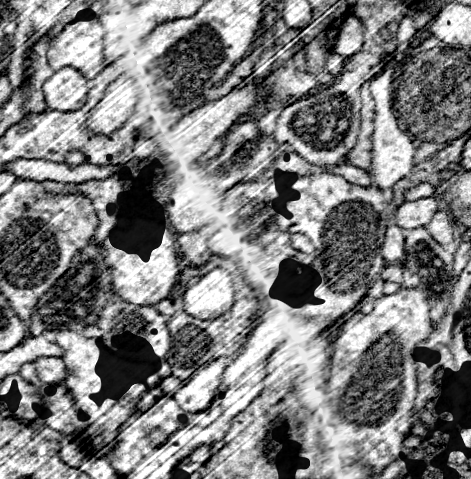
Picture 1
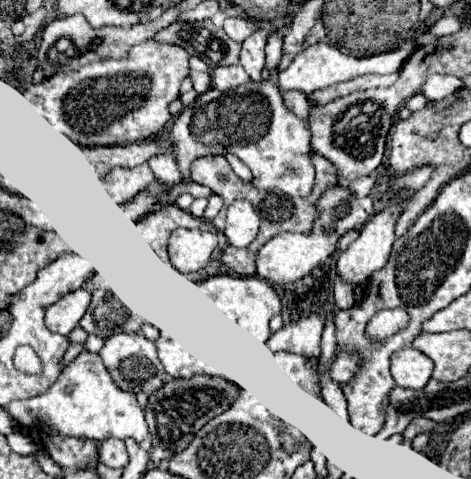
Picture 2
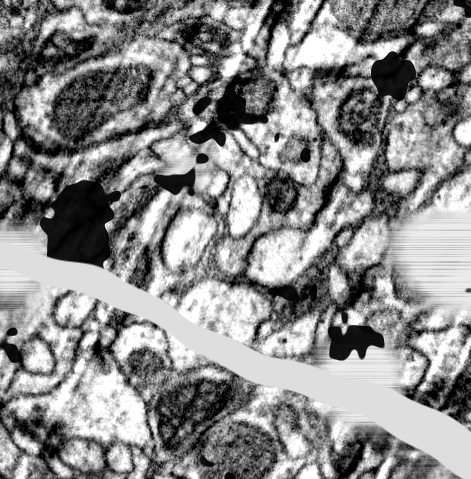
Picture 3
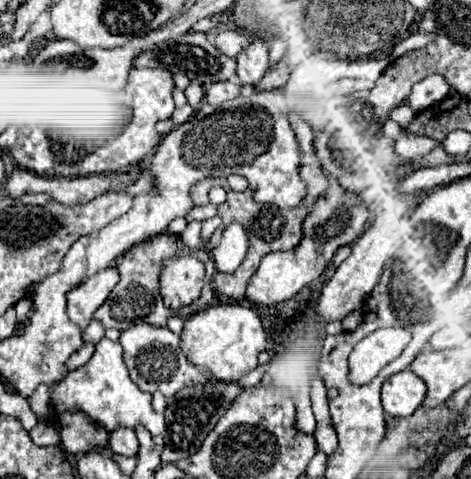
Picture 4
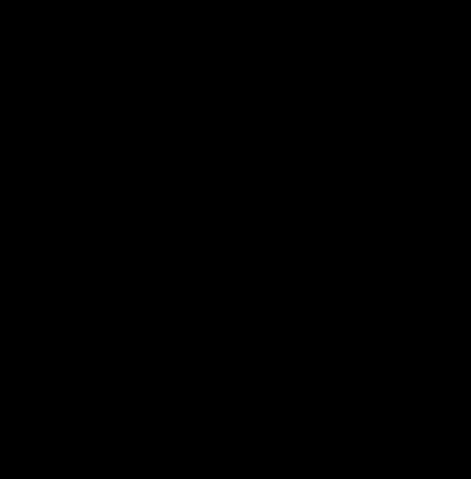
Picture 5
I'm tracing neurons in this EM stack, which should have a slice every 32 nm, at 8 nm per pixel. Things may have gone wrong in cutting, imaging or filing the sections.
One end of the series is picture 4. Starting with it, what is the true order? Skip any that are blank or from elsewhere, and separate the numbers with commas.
4, 1, 2, 3

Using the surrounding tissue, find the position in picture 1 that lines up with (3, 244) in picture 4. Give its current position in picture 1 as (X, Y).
(265, 465)

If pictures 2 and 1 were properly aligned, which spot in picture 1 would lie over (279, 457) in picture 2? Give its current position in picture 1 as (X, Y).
(18, 207)

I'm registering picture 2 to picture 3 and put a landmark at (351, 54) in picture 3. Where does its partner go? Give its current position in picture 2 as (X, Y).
(346, 71)

